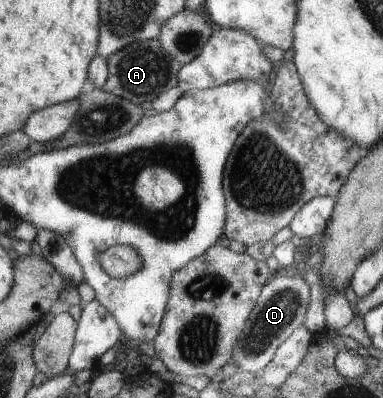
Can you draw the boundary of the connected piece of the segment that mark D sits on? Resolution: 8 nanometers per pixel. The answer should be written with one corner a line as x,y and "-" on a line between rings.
279,272
263,285
253,308
247,315
241,332
239,332
237,344
233,346
233,352
231,352
230,360
235,362
235,366
239,370
247,372
261,370
273,358
277,346
302,324
309,302
309,286
307,284
307,281
300,278
298,274
286,276

